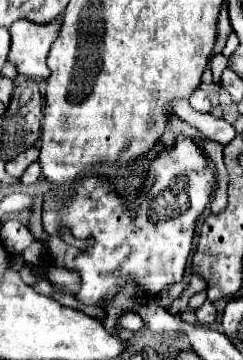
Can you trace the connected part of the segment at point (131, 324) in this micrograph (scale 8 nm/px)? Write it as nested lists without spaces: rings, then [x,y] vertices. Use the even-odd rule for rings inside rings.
[[[127,311],[117,320],[117,325],[132,333],[139,331],[143,326],[141,317],[133,311]]]

